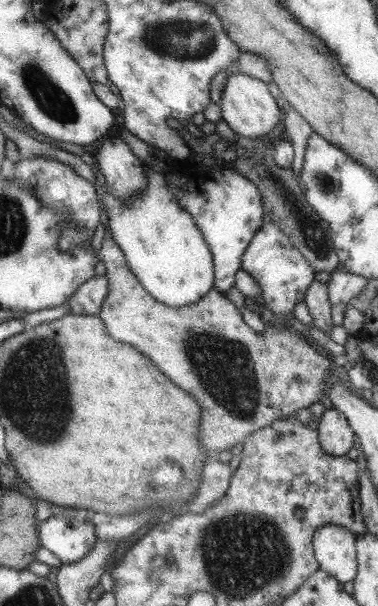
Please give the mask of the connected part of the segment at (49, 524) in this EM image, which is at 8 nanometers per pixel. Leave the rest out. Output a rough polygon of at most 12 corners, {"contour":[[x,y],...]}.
{"contour":[[84,509],[37,524],[40,547],[61,565],[96,545]]}

